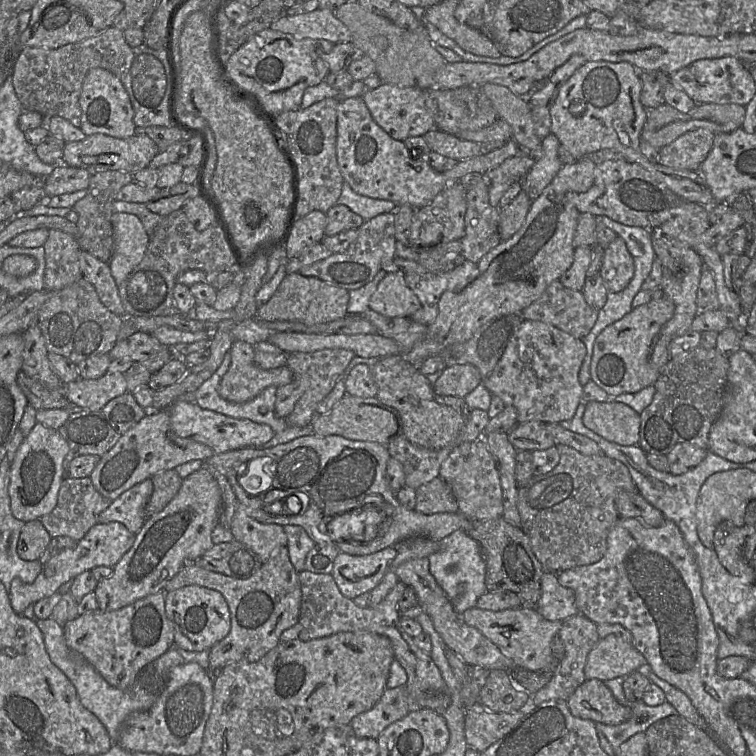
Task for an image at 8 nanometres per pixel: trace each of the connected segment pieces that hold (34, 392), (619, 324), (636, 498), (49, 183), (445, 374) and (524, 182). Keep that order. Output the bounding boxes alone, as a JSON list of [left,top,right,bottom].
[[17,369,74,410],[590,297,674,396],[615,490,665,527],[43,163,91,197],[433,364,483,398],[520,133,562,201]]

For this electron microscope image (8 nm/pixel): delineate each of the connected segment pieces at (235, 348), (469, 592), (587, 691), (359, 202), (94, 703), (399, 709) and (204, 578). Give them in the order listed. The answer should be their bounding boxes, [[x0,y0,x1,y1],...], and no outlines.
[[218,341,294,402],[428,529,488,614],[567,679,632,725],[337,181,398,221],[22,605,159,745],[350,686,410,739],[163,546,301,673]]

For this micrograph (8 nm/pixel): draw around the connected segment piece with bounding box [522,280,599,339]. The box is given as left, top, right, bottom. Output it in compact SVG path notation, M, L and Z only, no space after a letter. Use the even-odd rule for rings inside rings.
M559 280L553 281L543 294L522 311L524 320L537 320L548 323L570 335L583 339L595 325L599 310L590 306L582 291L565 287Z

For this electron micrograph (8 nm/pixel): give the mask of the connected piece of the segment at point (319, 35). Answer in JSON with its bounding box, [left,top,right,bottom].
[270,8,351,44]

